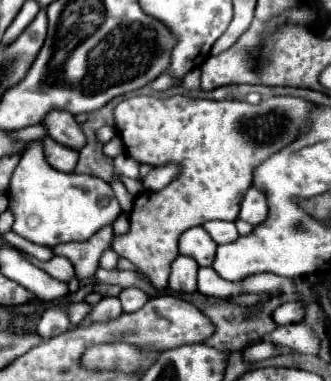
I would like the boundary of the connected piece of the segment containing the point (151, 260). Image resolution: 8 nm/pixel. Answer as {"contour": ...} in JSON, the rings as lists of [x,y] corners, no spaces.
{"contour":[[[136,96],[122,100],[114,110],[114,121],[118,134],[126,142],[126,152],[139,163],[162,166],[169,162],[180,164],[180,174],[160,192],[142,192],[134,210],[130,212],[130,232],[116,236],[112,248],[118,256],[130,260],[140,274],[148,276],[154,288],[166,290],[170,278],[170,266],[178,256],[178,238],[182,232],[194,226],[202,226],[208,220],[236,220],[240,212],[240,200],[250,188],[252,168],[266,160],[284,144],[292,142],[300,128],[306,122],[308,112],[314,108],[308,100],[294,96],[272,96],[252,106],[238,100],[194,100],[186,96],[172,98],[154,98],[154,96]]]}

